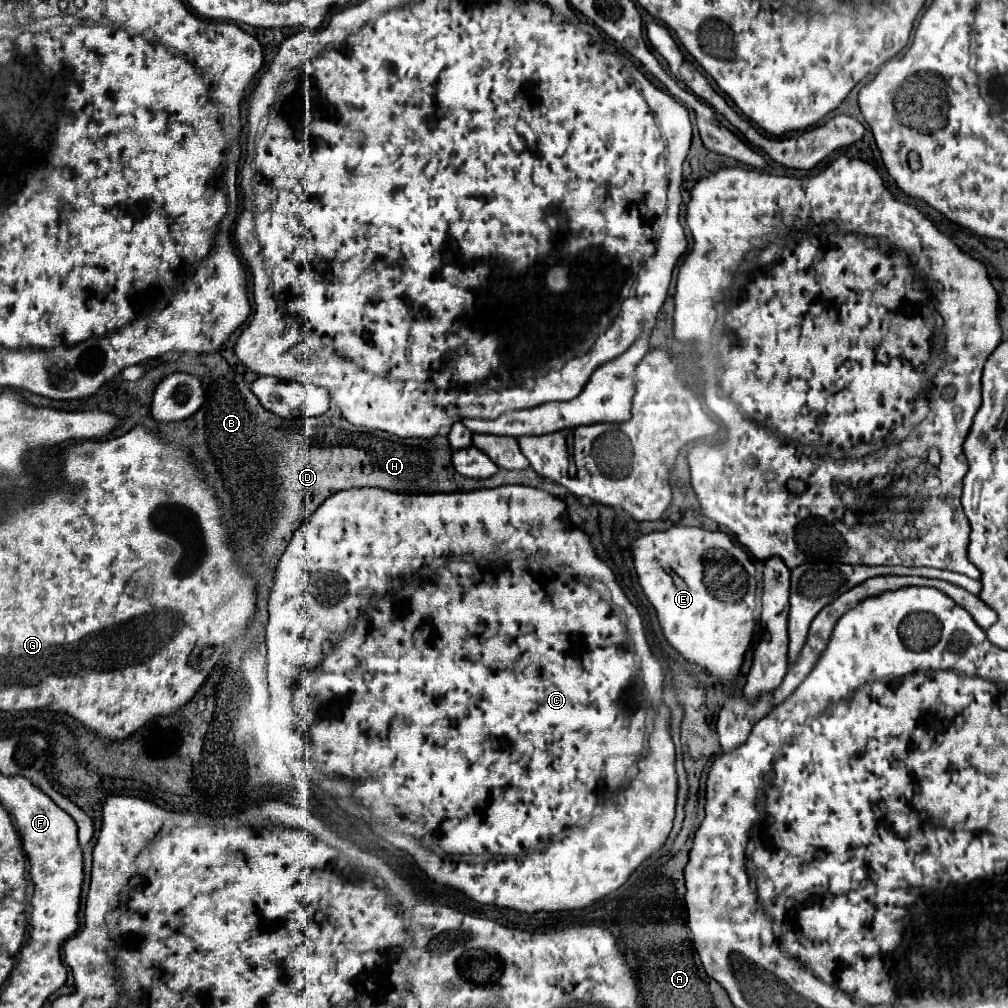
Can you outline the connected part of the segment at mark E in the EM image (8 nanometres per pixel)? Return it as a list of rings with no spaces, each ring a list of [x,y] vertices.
[[[674,526],[666,532],[652,532],[634,542],[634,564],[638,572],[640,586],[646,598],[656,608],[660,626],[664,630],[666,640],[688,660],[704,666],[710,674],[718,676],[722,682],[730,682],[744,660],[744,654],[750,646],[754,632],[754,598],[756,598],[756,568],[750,554],[726,534],[726,532],[710,532],[704,528],[688,528]]]

